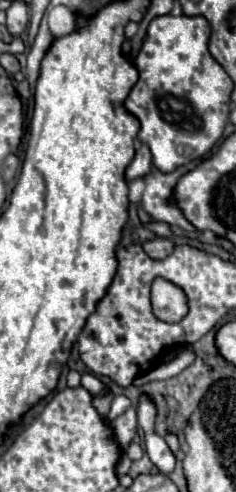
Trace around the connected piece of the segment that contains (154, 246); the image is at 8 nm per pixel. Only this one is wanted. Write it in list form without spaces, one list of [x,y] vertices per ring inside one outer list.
[[[158,238],[158,240],[152,240],[152,242],[144,242],[142,248],[150,258],[164,260],[174,250],[174,242],[170,238]]]

